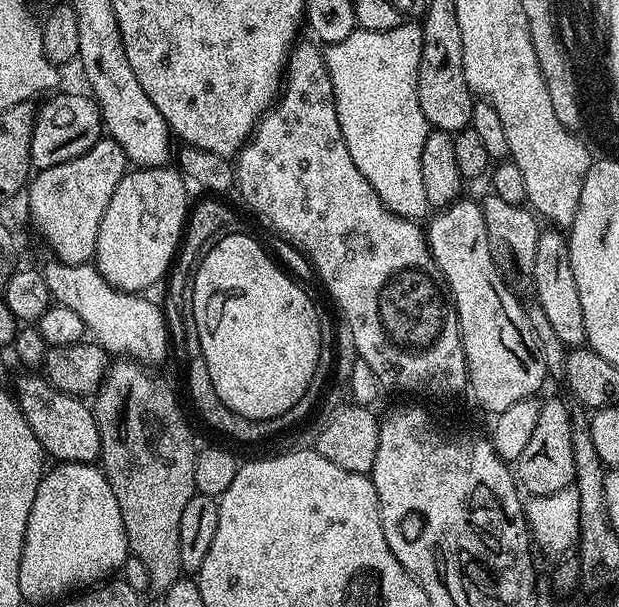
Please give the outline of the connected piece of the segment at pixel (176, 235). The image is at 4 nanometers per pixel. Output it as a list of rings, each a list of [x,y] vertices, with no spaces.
[[[173,165],[126,170],[119,185],[115,185],[115,193],[111,193],[111,201],[107,201],[103,221],[99,221],[95,266],[110,286],[116,287],[118,291],[145,293],[148,292],[148,287],[155,286],[161,278],[162,282],[170,274],[182,244],[187,216],[191,210],[185,187],[187,188],[186,180]]]

